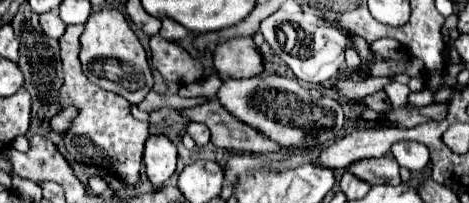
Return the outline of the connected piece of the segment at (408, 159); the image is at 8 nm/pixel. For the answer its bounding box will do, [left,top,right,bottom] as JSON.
[391,142,429,172]

